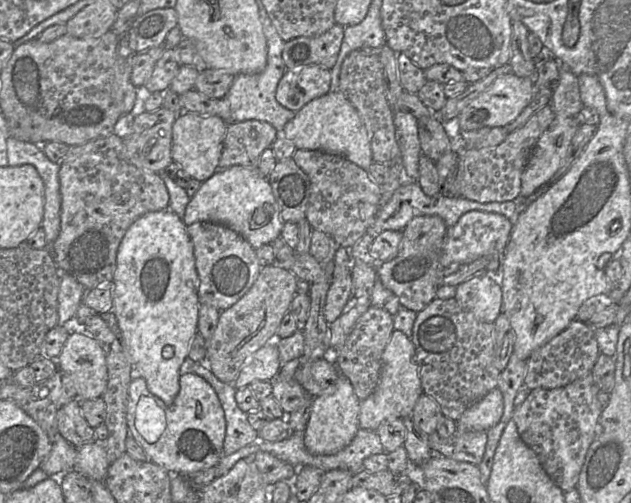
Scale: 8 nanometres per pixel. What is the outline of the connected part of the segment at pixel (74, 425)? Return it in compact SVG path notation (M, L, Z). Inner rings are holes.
M78 399L59 409L56 420L58 433L74 447L78 448L95 441L94 429L83 417Z

